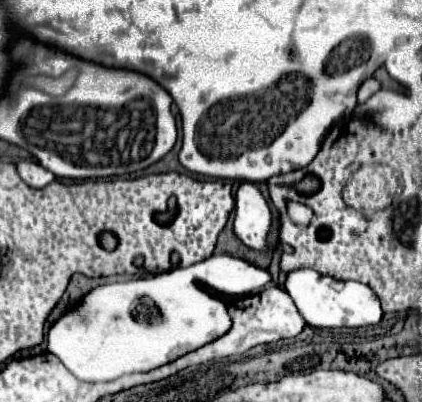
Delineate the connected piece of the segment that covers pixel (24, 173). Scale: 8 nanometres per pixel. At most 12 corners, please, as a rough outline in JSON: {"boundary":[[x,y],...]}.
{"boundary":[[20,161],[18,173],[30,187],[56,179],[34,161]]}

